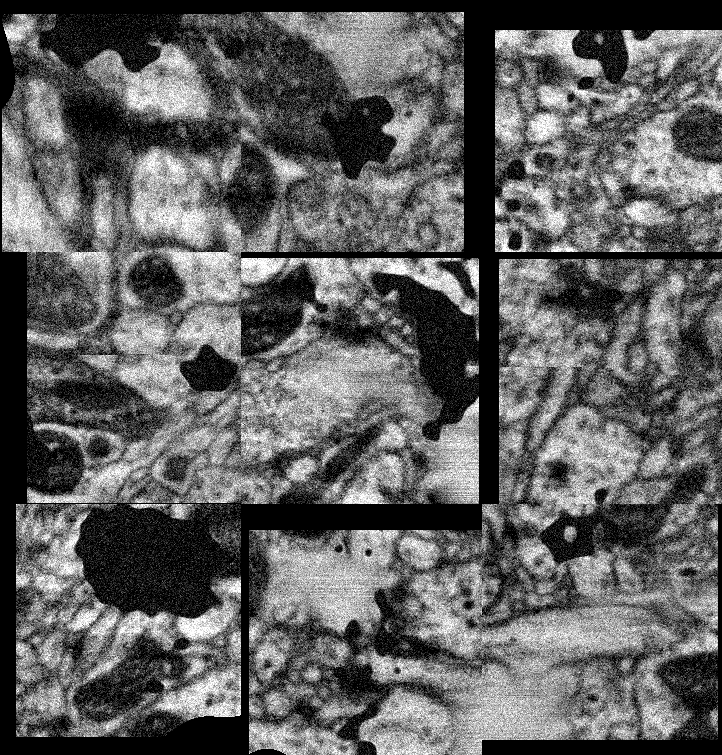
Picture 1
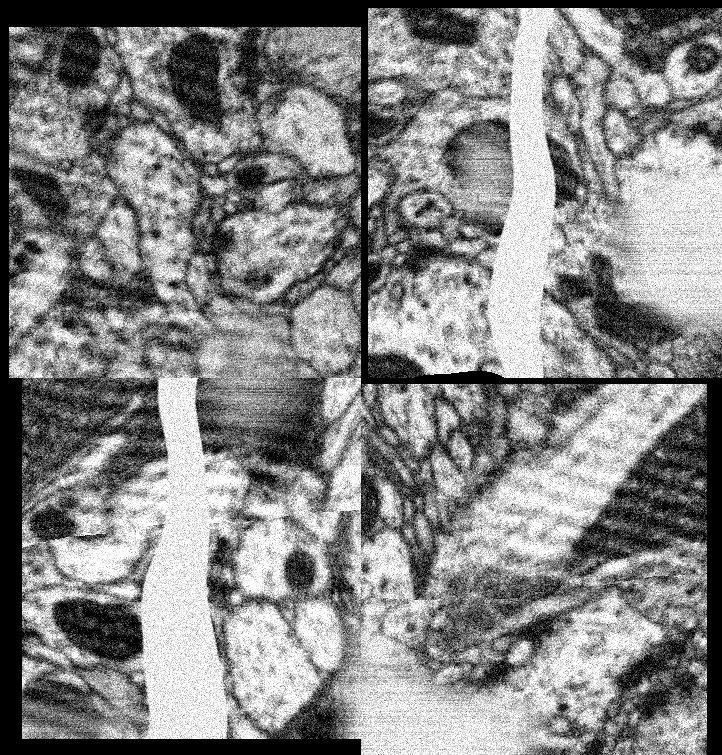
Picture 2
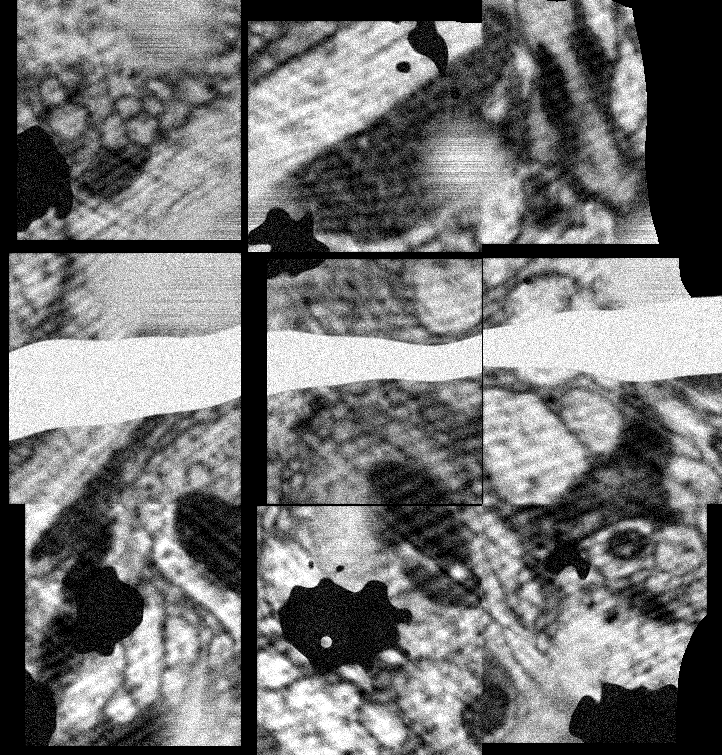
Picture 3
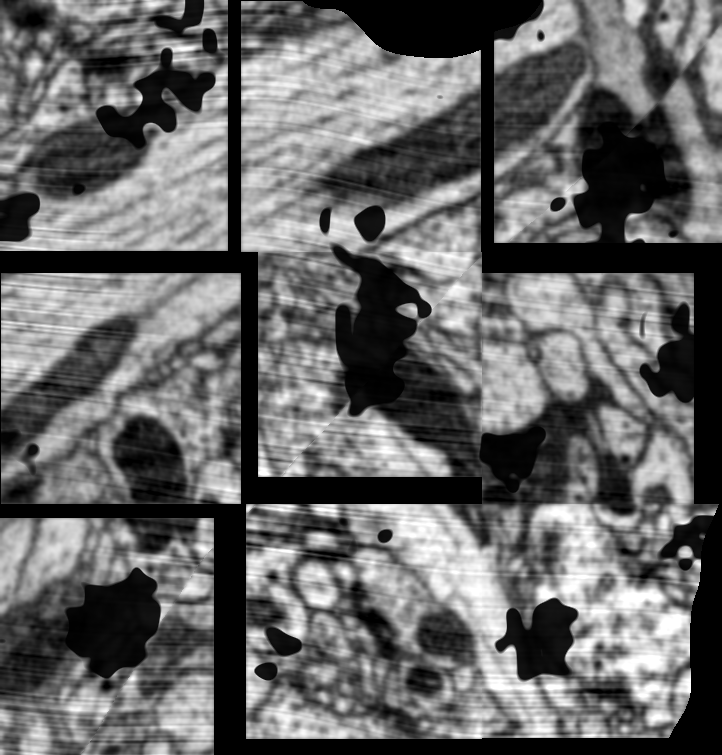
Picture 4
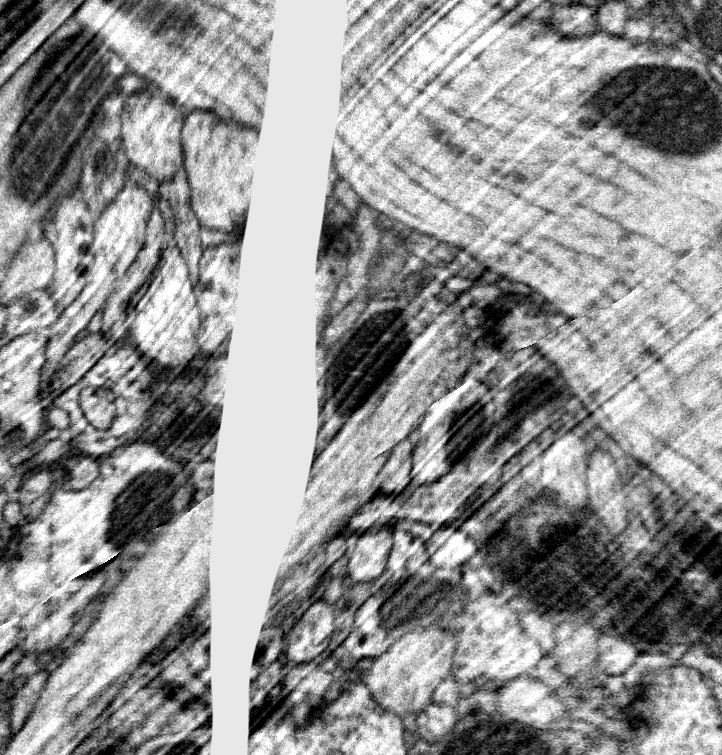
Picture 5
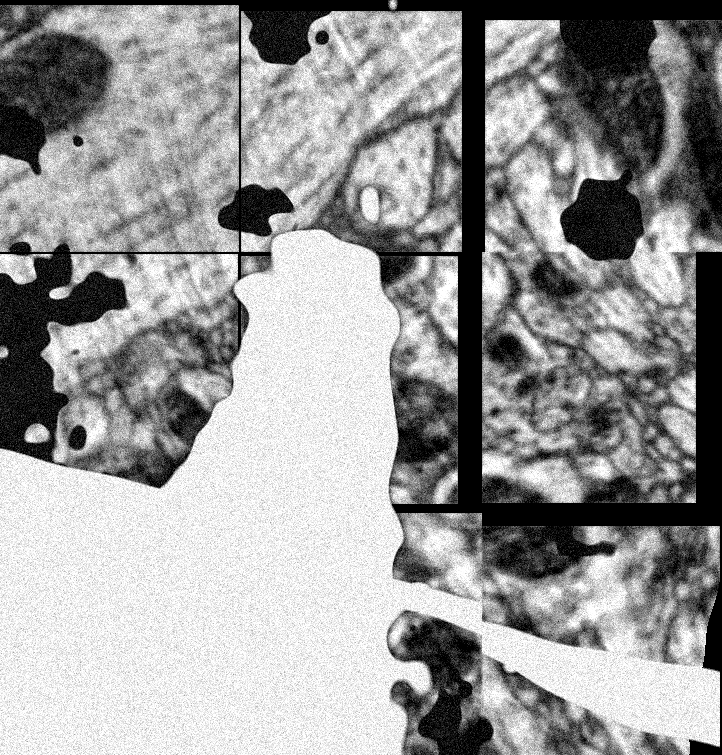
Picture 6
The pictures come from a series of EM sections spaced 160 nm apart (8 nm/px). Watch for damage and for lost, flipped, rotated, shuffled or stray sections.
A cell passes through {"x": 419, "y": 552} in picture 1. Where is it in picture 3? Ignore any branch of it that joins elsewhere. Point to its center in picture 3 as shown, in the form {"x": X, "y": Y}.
{"x": 271, "y": 672}

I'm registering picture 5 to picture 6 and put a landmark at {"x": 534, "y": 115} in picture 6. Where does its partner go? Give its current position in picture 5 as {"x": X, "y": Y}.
{"x": 123, "y": 122}

